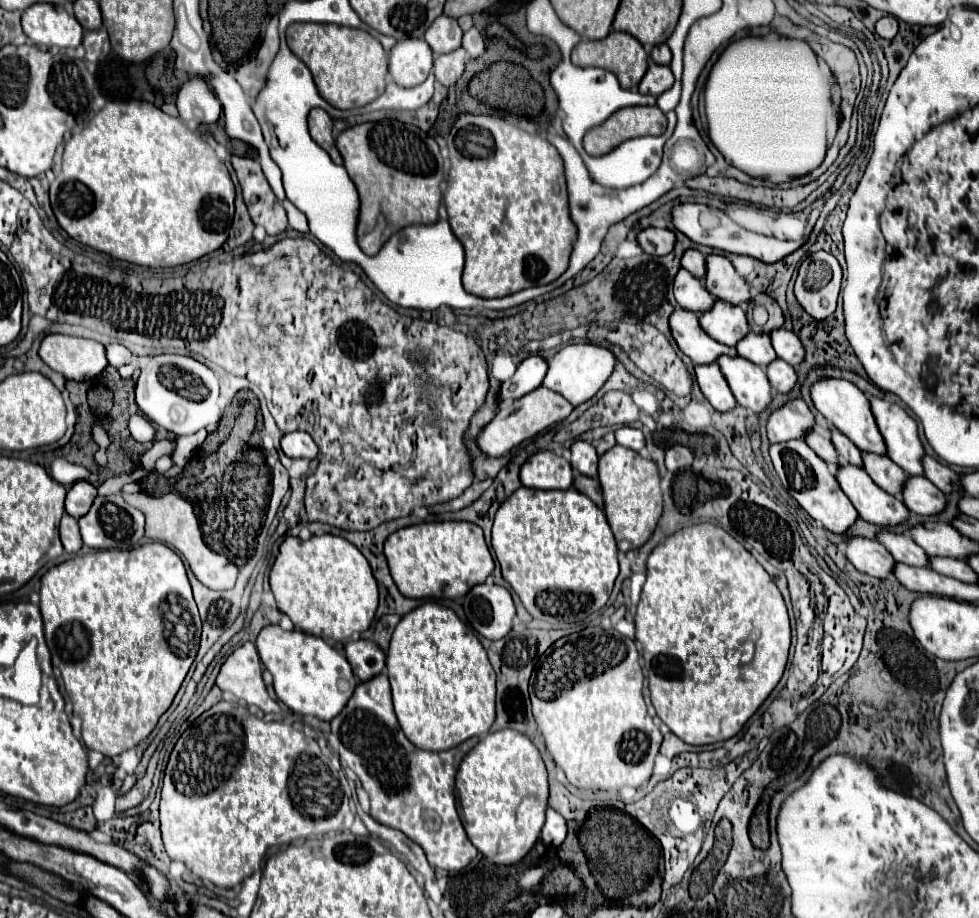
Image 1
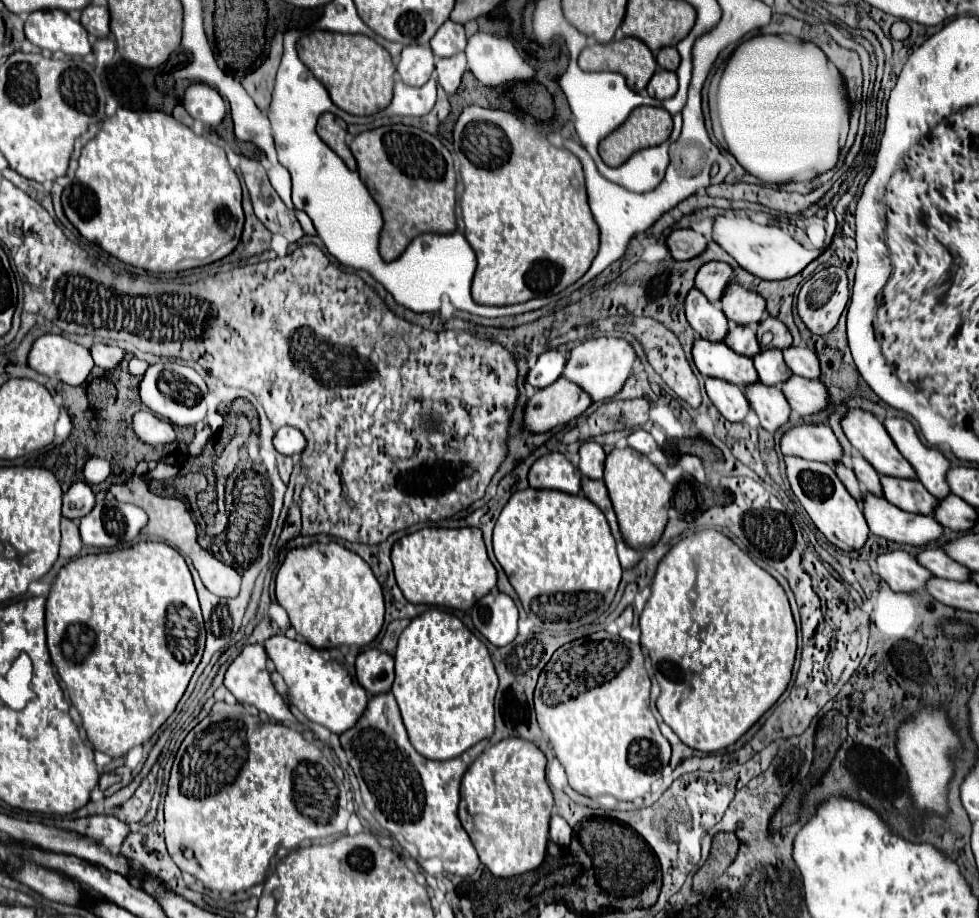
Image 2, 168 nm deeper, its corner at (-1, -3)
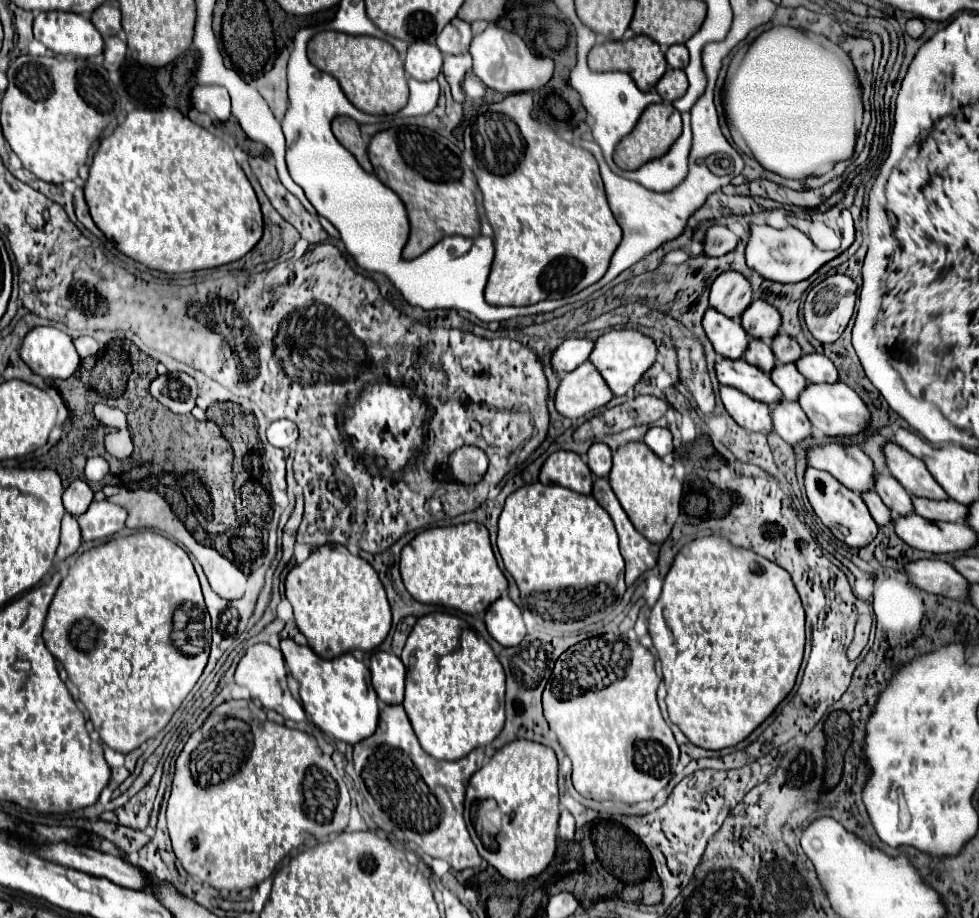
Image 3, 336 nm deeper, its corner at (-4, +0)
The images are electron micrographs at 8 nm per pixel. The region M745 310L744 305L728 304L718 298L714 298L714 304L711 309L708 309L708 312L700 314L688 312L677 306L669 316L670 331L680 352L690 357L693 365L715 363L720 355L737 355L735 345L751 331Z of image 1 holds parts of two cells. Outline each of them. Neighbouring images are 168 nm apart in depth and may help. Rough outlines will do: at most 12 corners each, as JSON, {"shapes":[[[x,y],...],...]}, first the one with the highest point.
{"shapes":[[[714,298],[698,322],[708,336],[735,347],[747,336],[744,305]],[[677,306],[669,327],[693,365],[715,363],[735,347],[702,330],[697,313]]]}

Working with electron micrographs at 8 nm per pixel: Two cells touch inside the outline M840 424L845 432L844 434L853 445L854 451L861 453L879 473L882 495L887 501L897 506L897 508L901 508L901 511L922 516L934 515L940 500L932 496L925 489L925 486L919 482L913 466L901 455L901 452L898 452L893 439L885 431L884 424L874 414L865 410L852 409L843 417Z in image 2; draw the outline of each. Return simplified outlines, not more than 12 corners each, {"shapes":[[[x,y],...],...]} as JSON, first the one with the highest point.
{"shapes":[[[852,409],[840,424],[879,475],[918,479],[874,414]],[[880,475],[882,495],[901,511],[934,515],[940,500],[918,479]]]}

